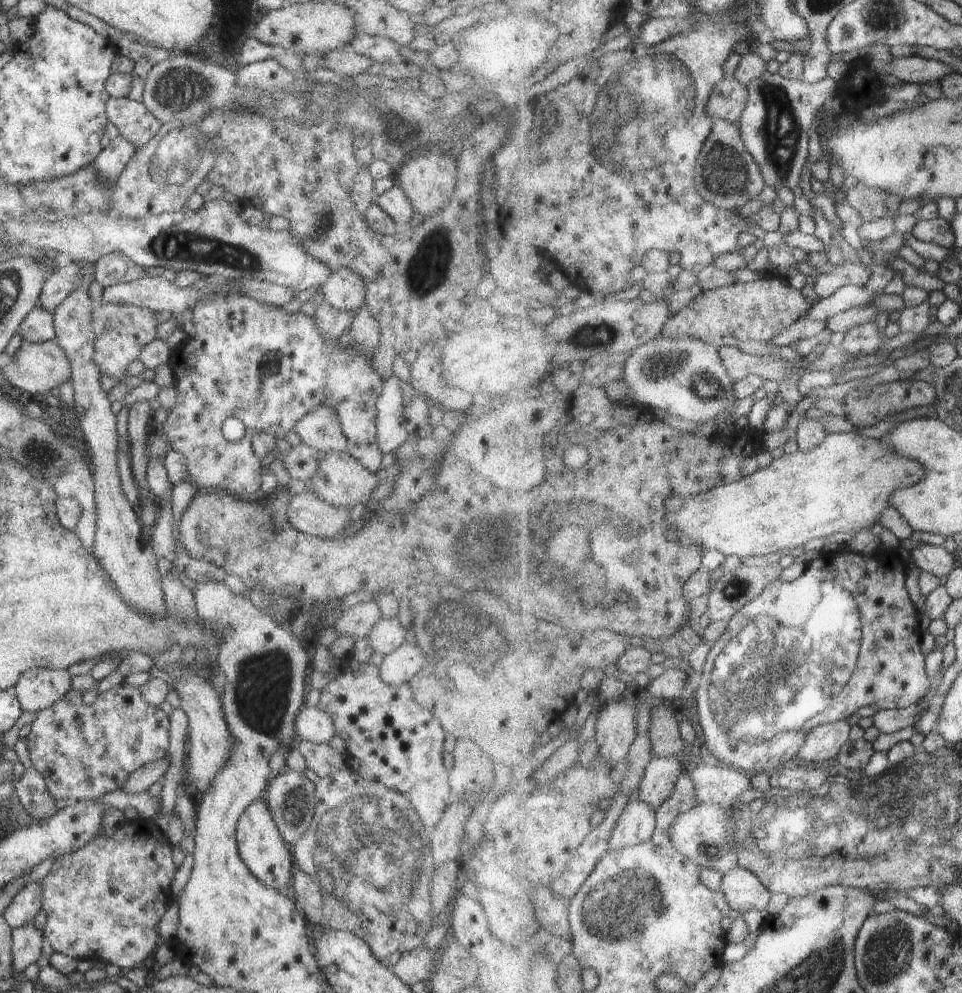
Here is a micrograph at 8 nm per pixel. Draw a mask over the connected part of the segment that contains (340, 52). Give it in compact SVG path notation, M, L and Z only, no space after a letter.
M350 45L324 53L323 56L322 66L324 66L324 69L331 70L342 77L355 77L367 73L370 66L376 64L374 60L356 54L356 50Z

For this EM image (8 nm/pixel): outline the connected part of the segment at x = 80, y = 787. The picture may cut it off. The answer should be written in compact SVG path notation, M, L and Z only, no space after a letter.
M121 683L99 693L91 705L82 702L82 693L74 687L64 698L38 713L37 718L31 723L27 745L32 767L43 776L50 796L56 802L68 800L73 803L86 799L98 800L106 793L118 791L137 768L168 758L169 734L169 715L158 706L146 704L140 694L140 687Z

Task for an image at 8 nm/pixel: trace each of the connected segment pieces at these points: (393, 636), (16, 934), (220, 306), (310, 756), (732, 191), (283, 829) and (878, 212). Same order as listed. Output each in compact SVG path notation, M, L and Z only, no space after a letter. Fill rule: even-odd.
M397 618L380 619L367 635L368 644L376 654L387 655L405 643L406 630Z
M34 922L26 926L11 929L12 932L12 966L16 972L23 972L30 964L36 964L42 956L43 930L38 930Z
M232 288L230 294L224 296L224 298L220 296L220 298L212 298L212 300L200 300L198 304L194 304L192 316L195 334L184 334L185 336L182 340L178 342L174 341L171 345L171 360L168 360L167 365L171 367L171 371L173 372L177 395L175 406L168 413L162 430L164 434L166 434L166 438L168 438L168 442L171 443L171 447L182 452L184 458L188 460L189 481L194 482L194 485L198 487L199 490L224 490L240 498L259 497L262 475L266 469L263 462L253 454L250 440L253 436L253 431L264 430L264 432L274 434L277 438L284 439L287 433L294 432L294 426L300 422L300 418L304 418L307 411L316 410L320 403L328 404L328 406L332 406L332 408L336 410L340 426L342 427L344 436L347 438L347 453L356 458L364 468L372 472L377 472L381 468L380 464L382 464L383 452L379 449L375 420L377 419L377 404L383 381L382 378L378 376L378 372L376 372L370 361L372 352L360 352L360 350L356 350L351 343L346 347L341 347L338 345L338 339L326 340L326 338L320 334L320 328L316 326L316 320L314 320L312 316L305 315L299 311L297 313L288 313L282 307L273 307L272 304L262 304L262 302L254 300L254 298L250 296L244 296L244 292L240 292L240 288ZM270 356L276 358L276 362L278 362L278 372L268 370L268 368L270 368ZM230 416L238 416L245 424L246 436L244 436L240 442L228 442L228 440L222 436L221 423L224 422L225 418L230 418Z
M308 740L296 742L300 754L304 756L307 767L320 777L326 777L333 772L347 767L347 757L340 754L329 743L314 744Z
M715 119L714 132L708 138L696 165L696 188L714 206L724 210L740 210L750 200L761 199L767 187L761 166L747 149L739 124Z
M285 769L283 772L273 776L269 779L266 787L264 799L272 818L283 841L289 847L293 847L306 832L313 821L313 816L316 808L315 784L308 779L304 773L296 772L292 769Z
M861 183L848 191L847 198L866 223L882 218L896 218L902 203L905 202L904 196L870 188Z

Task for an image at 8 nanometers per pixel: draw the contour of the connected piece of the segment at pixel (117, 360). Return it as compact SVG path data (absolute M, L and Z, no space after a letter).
M128 304L94 305L92 313L92 330L94 331L94 364L104 376L114 378L120 384L128 378L128 364L140 356L142 348L157 338L159 322L156 313Z

